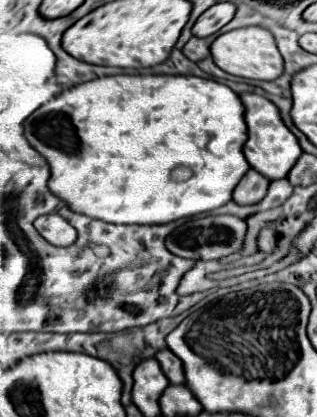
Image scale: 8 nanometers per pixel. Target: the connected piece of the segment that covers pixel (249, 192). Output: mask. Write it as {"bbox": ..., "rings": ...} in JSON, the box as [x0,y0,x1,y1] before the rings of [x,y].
{"bbox":[232,168,270,204],"rings":[[[250,168],[232,190],[232,200],[238,204],[256,204],[266,196],[268,186],[270,186],[270,180]]]}

